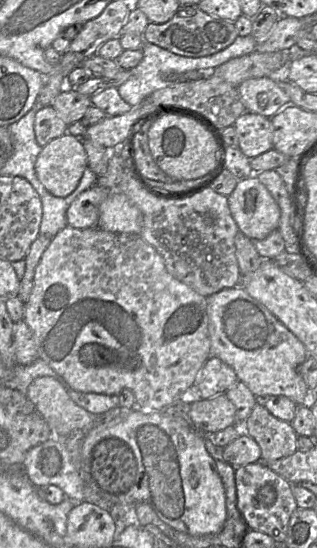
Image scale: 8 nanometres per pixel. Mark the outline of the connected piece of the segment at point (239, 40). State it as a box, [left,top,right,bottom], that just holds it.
[117,34,257,107]

